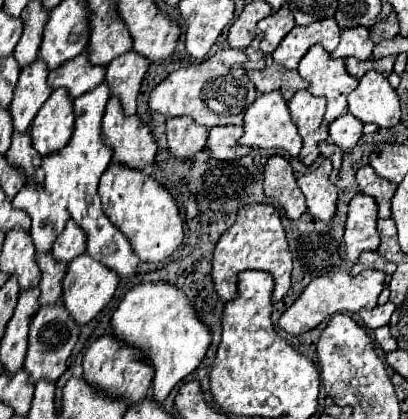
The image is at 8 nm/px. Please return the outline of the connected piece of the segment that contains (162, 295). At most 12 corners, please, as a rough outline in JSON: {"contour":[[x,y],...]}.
{"contour":[[136,283],[112,331],[156,369],[152,397],[200,365],[212,341],[184,291]]}

